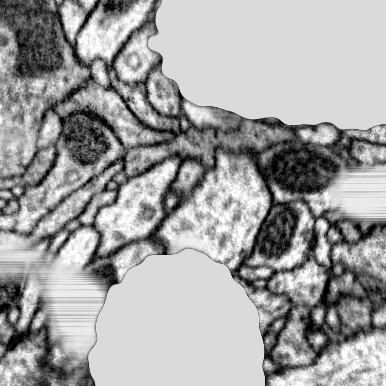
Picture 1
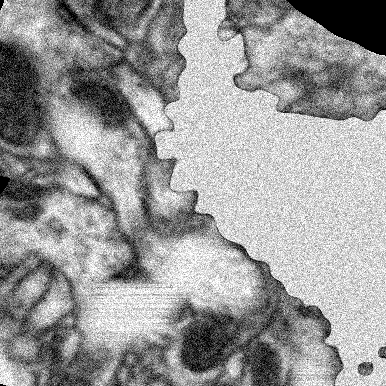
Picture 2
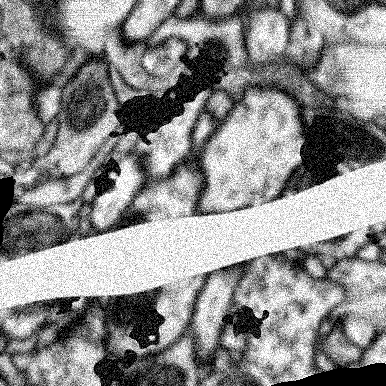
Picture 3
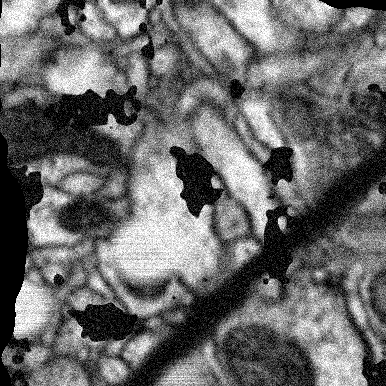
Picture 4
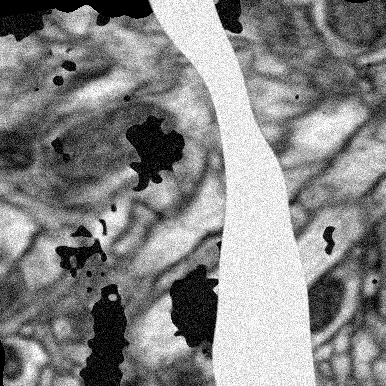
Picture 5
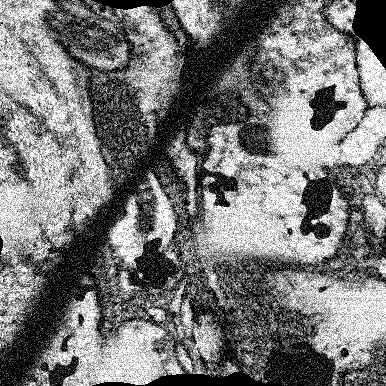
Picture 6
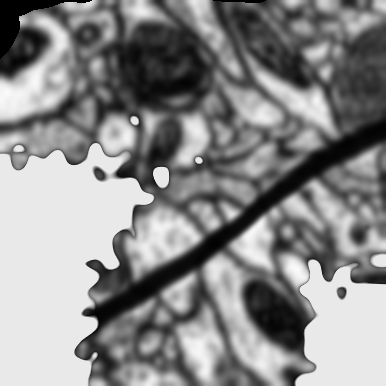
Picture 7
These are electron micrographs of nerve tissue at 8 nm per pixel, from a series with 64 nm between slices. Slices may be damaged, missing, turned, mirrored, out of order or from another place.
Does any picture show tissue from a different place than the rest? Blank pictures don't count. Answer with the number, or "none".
6

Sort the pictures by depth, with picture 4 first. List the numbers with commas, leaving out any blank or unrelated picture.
4, 5, 2, 3, 1, 7

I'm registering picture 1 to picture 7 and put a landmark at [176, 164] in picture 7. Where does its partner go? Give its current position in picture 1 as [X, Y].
[212, 128]

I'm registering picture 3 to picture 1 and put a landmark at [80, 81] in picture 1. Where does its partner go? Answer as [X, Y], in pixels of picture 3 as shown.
[84, 55]

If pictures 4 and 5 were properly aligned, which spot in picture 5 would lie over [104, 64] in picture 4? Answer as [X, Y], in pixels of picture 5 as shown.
[70, 384]

